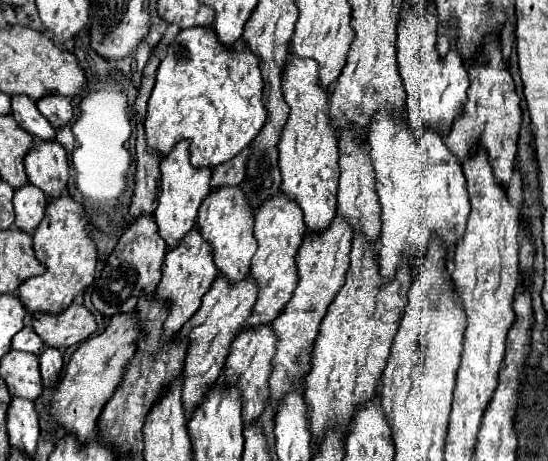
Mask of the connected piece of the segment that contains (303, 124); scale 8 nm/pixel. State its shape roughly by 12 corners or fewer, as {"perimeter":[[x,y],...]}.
{"perimeter":[[313,59],[287,61],[281,191],[307,231],[337,207],[339,139]]}

